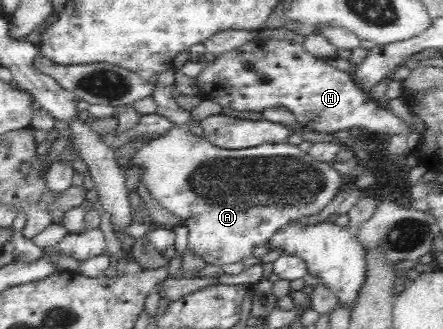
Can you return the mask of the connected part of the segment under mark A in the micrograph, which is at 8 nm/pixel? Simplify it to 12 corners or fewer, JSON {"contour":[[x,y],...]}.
{"contour":[[177,70],[139,146],[153,200],[206,263],[249,258],[349,184],[287,141],[241,150],[186,128]]}

